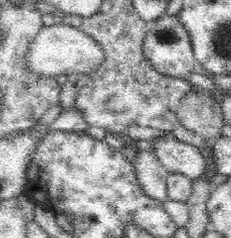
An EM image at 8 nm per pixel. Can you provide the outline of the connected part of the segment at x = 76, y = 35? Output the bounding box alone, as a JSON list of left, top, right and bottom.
[26,21,104,77]

